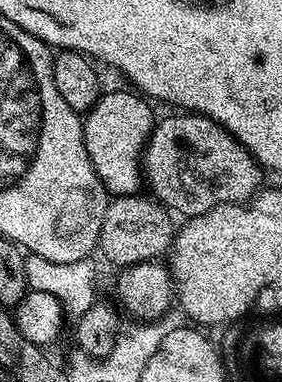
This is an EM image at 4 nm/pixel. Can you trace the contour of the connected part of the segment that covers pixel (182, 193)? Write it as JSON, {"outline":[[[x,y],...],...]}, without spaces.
{"outline":[[[172,114],[153,126],[142,156],[147,190],[169,211],[180,217],[201,215],[223,203],[246,203],[261,190],[260,164],[225,127],[207,115]]]}

